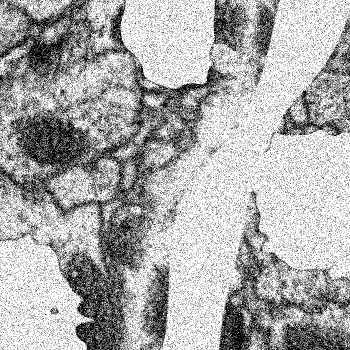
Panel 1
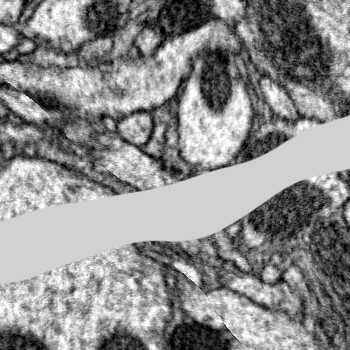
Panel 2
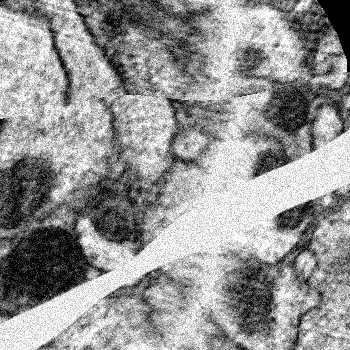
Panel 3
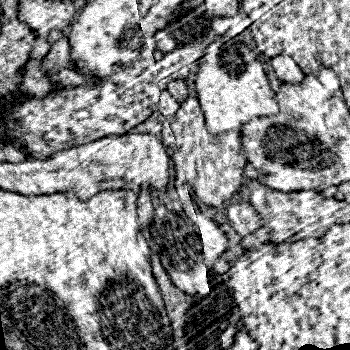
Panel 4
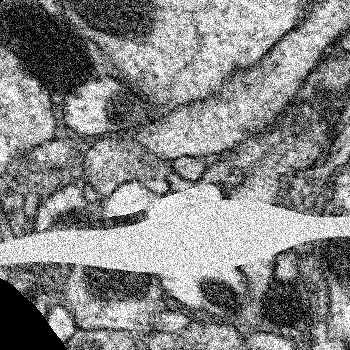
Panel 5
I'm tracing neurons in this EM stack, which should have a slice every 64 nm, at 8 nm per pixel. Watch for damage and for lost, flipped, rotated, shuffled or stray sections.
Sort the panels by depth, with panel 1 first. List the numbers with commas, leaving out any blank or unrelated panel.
1, 4, 3, 5, 2

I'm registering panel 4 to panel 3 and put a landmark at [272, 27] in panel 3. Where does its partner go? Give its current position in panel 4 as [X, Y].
[110, 11]

